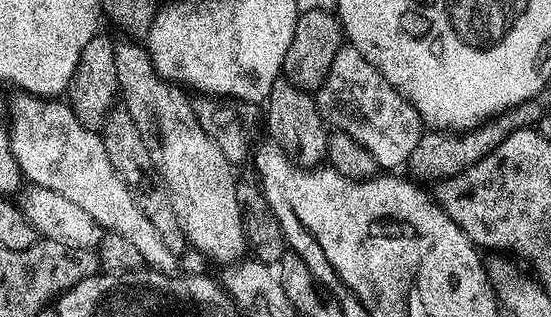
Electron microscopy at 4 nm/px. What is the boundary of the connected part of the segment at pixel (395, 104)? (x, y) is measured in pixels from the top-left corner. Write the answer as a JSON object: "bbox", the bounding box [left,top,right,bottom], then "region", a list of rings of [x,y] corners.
{"bbox":[315,44,423,172],"region":[[[343,44],[335,54],[327,80],[315,92],[321,117],[334,131],[359,140],[371,156],[375,156],[378,167],[393,172],[409,161],[415,144],[419,144],[423,123],[419,112],[409,100],[395,89],[373,65],[351,45]]]}

